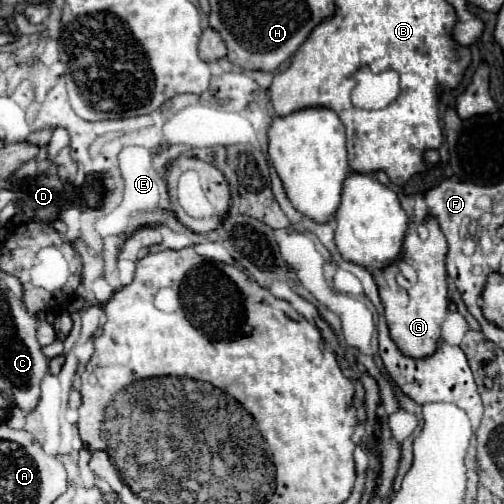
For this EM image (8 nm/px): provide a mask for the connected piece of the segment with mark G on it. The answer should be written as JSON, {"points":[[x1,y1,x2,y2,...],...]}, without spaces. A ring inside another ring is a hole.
{"points":[[429,214,429,216,425,216,423,224,429,232,429,236,425,240,421,240,421,236,417,232,419,224,409,222,407,234,403,240,403,252,401,252,401,258,417,270,417,274,419,274,417,284,407,288,407,290,401,288,395,282,395,262,393,262,393,264,383,268,385,280,383,280,383,286,379,286,379,296,381,296,383,306,385,306,385,318,389,324,391,338,403,354,413,356,413,358,425,358,425,356,435,352,437,340,441,336,441,322,445,320,447,304,449,304,447,270,445,270,445,258,447,258,449,246,447,246,447,240,445,240,441,228,437,226,437,218,433,218]]}

